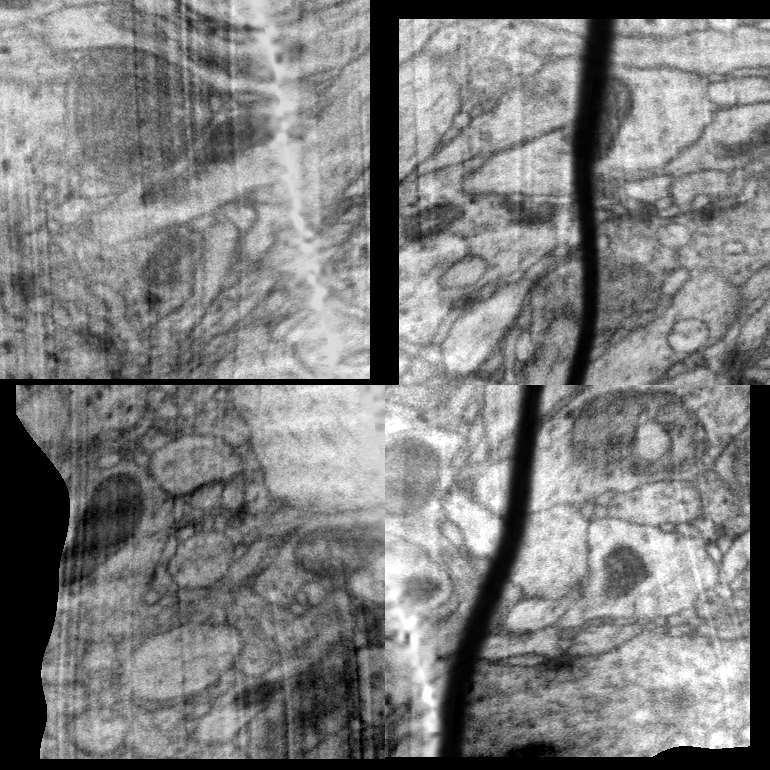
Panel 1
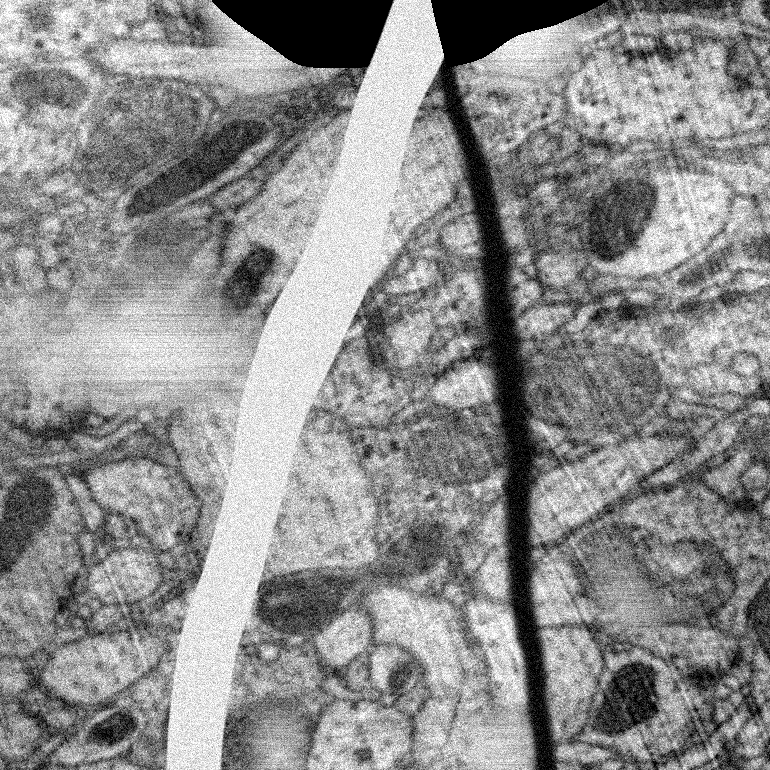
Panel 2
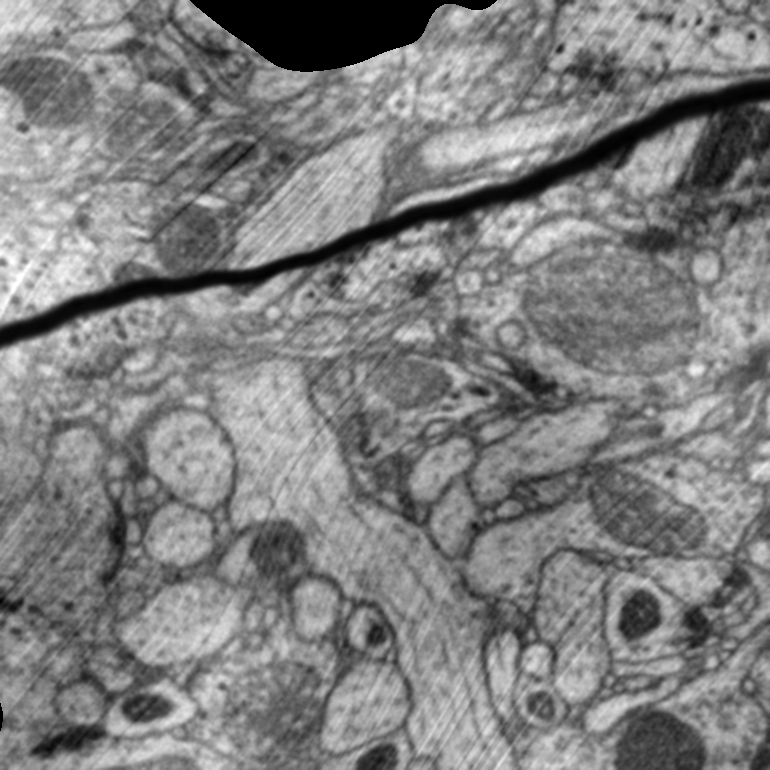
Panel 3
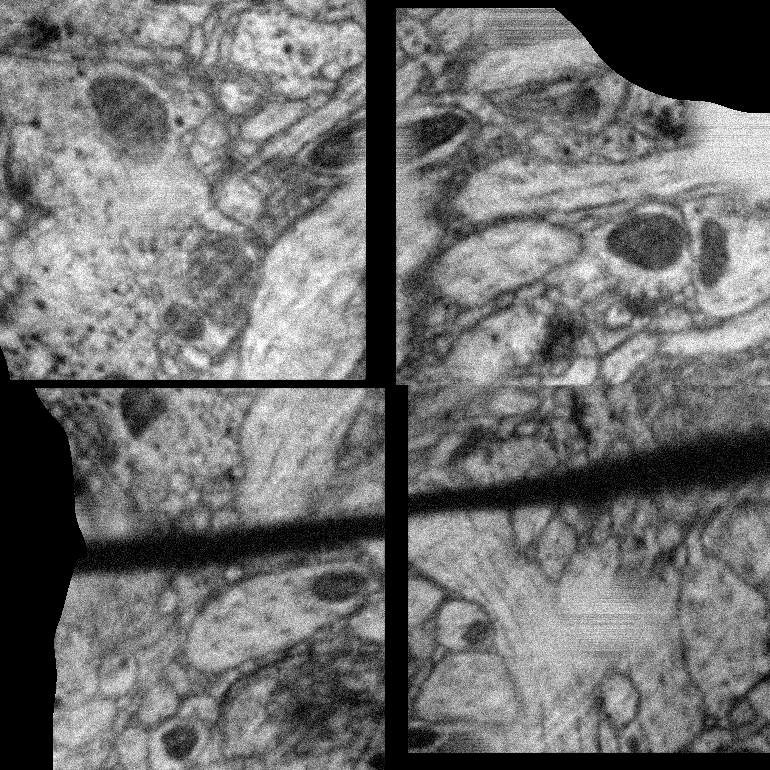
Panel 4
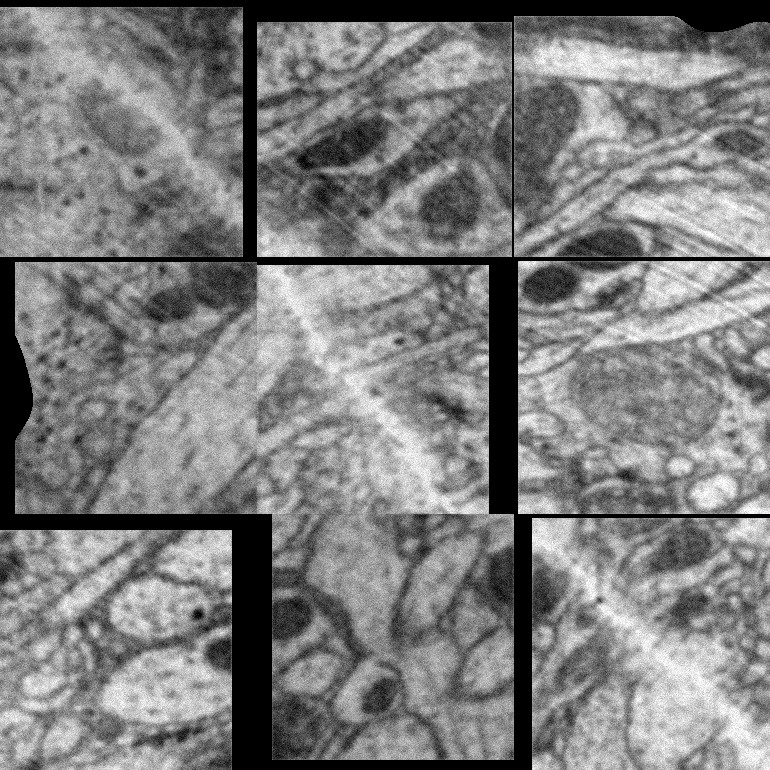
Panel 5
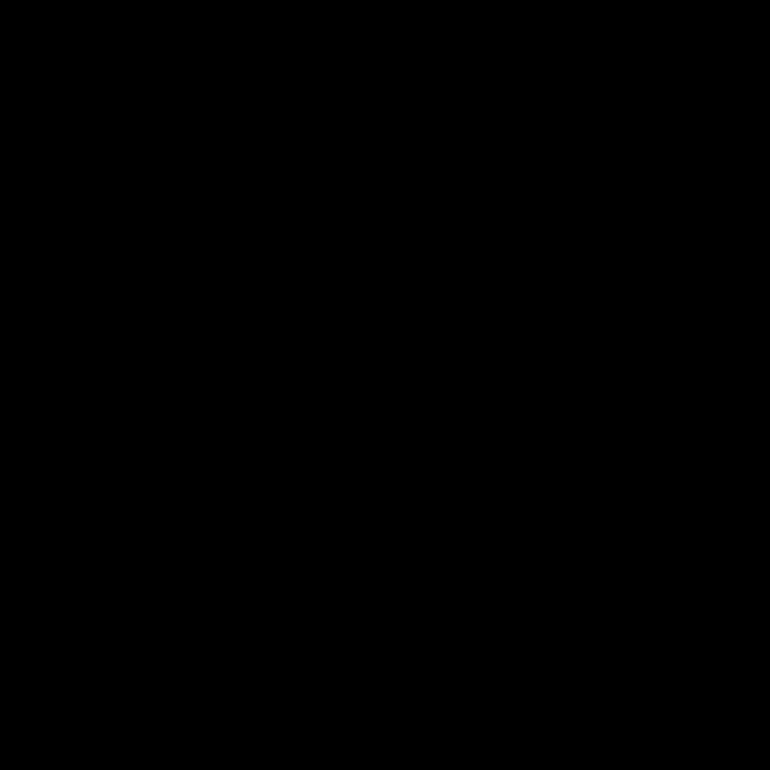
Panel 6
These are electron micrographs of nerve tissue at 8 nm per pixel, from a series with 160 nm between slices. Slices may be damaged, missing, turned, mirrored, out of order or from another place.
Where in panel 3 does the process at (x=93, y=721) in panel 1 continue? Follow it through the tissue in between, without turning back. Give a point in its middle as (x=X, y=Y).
(x=83, y=705)

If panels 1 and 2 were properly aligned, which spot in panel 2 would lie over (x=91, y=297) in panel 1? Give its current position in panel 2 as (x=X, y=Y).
(x=52, y=300)

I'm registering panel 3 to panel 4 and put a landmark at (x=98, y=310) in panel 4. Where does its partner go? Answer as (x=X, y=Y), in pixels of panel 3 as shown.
(x=18, y=269)

